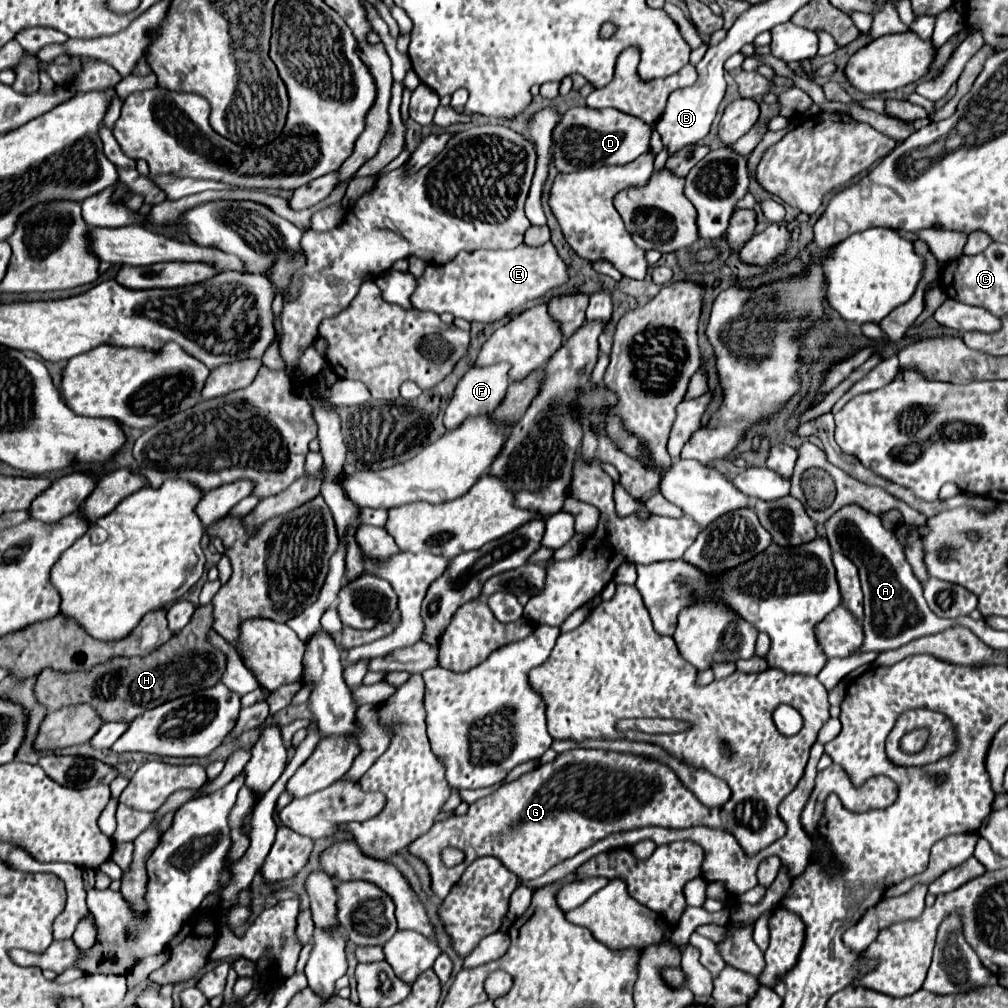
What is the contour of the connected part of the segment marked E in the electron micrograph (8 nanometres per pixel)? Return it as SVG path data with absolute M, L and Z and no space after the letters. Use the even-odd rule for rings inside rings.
M551 242L537 248L521 244L513 250L461 252L447 264L429 264L425 268L411 294L411 306L435 314L449 312L469 322L495 322L525 302L545 296L547 290L565 284L565 280L569 280L565 262Z

